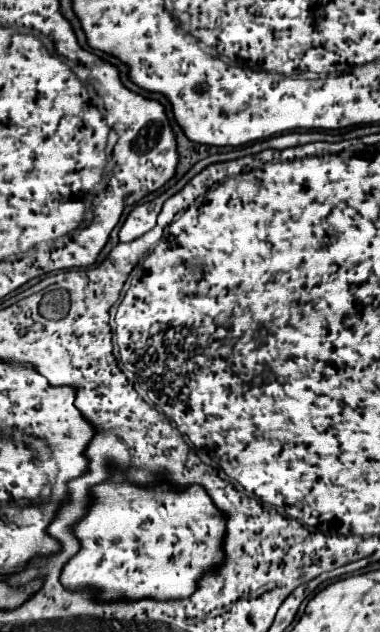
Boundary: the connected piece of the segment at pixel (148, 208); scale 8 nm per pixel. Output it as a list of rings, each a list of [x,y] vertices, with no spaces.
[[[160,196],[152,202],[134,206],[120,230],[120,242],[132,242],[132,240],[140,238],[142,234],[146,234],[148,230],[152,230],[156,226],[156,216],[160,214],[162,202],[164,202],[164,196]]]

